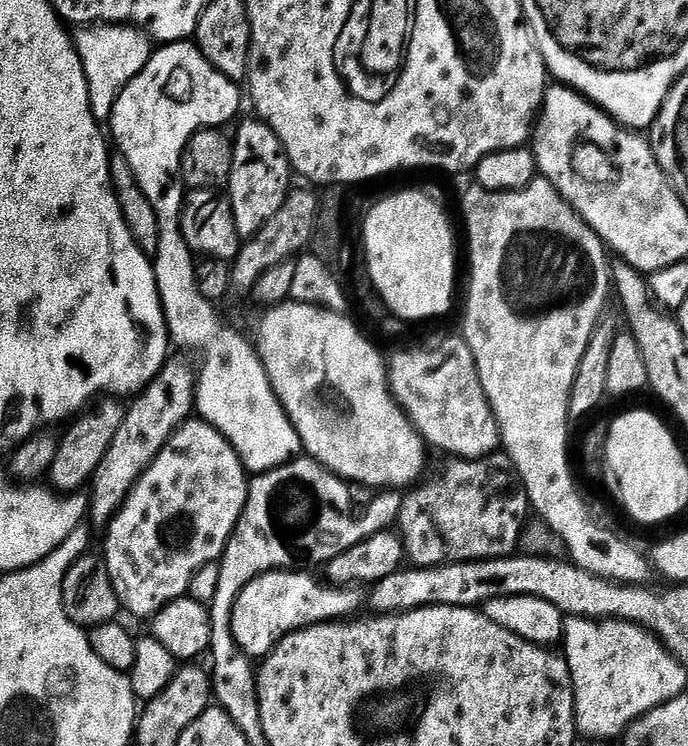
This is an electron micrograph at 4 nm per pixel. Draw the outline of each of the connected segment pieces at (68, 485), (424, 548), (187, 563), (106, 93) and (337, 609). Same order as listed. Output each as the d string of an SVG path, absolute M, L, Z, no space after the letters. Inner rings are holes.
M100 398L67 425L69 428L60 436L58 454L54 454L54 462L47 474L47 479L55 491L61 494L76 494L83 489L80 488L83 484L85 487L91 481L98 470L98 462L106 458L106 450L110 450L110 442L114 442L114 433L118 431L118 426L122 426L124 409L125 405L119 399Z
M497 450L477 460L452 458L447 462L449 464L441 470L440 476L417 483L407 493L409 496L403 497L398 531L404 543L407 563L418 568L429 568L513 555L519 549L520 532L529 519L530 505L524 484L513 468L512 461L503 451Z
M189 418L176 429L106 526L102 559L125 613L145 618L155 616L162 606L187 593L194 574L202 566L219 561L246 504L249 483L249 473L234 446L214 426L199 418Z
M98 24L84 26L75 33L76 52L82 62L82 70L86 74L86 86L90 94L90 110L98 122L111 121L114 102L118 94L150 62L154 44L139 28L127 24Z
M308 570L263 572L241 590L232 607L232 634L248 656L263 658L282 637L312 624L340 622L351 617L360 604L355 587L321 583Z

